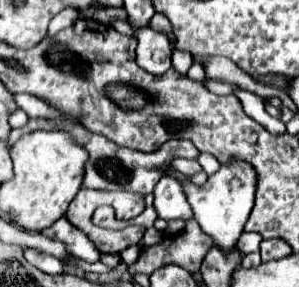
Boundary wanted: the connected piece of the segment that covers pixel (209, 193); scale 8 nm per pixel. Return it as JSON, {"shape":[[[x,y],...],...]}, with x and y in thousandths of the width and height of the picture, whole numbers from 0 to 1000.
{"shape":[[[783,561],[776,575],[749,575],[749,582],[736,582],[736,596],[702,610],[676,652],[629,638],[629,617],[609,617],[609,603],[589,596],[582,582],[562,582],[555,610],[609,624],[609,652],[615,652],[622,693],[649,735],[649,763],[669,777],[682,812],[716,833],[716,854],[756,882],[783,875],[789,847],[816,805],[816,777],[829,770],[829,749],[849,721],[849,666],[856,666],[849,589],[823,561],[796,561],[796,568]]]}

